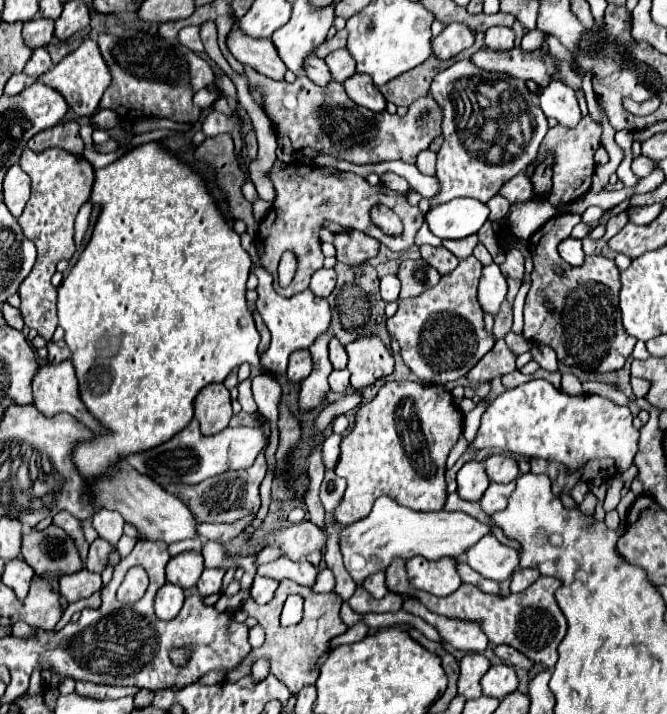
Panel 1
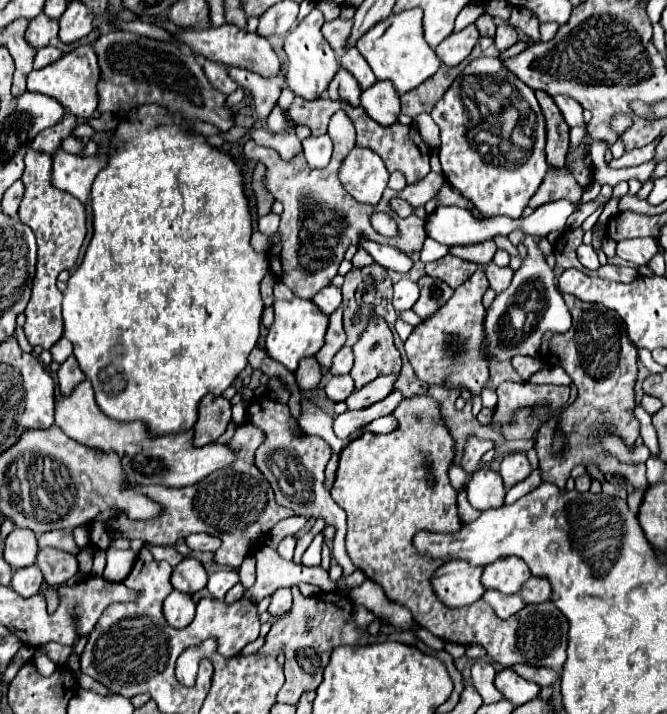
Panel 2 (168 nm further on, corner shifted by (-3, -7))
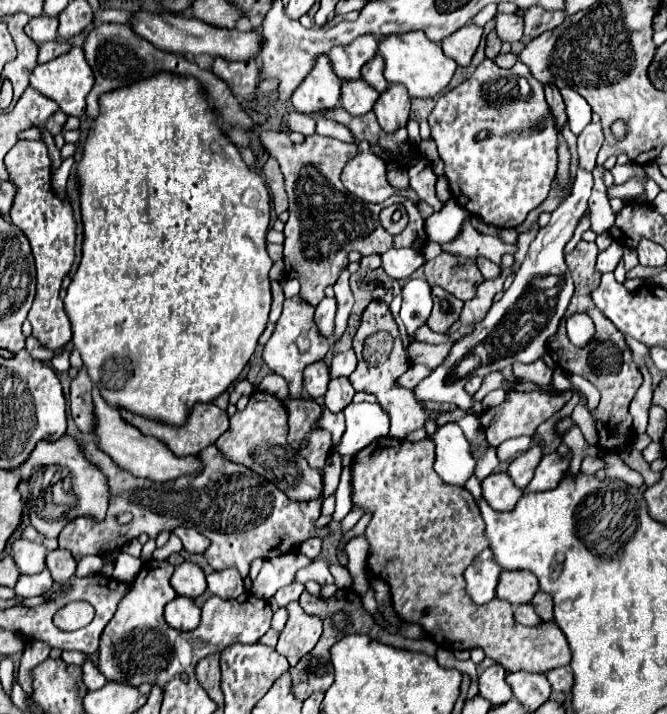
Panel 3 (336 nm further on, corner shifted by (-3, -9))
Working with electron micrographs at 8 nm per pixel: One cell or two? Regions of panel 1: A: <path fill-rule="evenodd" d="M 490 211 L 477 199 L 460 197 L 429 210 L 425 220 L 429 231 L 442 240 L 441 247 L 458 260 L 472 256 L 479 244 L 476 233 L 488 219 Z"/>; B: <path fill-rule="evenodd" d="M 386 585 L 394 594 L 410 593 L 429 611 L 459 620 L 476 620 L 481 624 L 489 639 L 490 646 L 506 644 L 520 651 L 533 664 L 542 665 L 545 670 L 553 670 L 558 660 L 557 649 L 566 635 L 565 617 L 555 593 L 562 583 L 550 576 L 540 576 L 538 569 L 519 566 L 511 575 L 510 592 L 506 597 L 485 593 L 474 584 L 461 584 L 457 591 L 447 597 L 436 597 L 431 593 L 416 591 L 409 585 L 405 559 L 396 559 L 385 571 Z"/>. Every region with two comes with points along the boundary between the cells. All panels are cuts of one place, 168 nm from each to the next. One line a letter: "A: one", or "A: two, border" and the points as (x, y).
A: two, border (475, 234), (472, 233), (461, 238), (446, 238), (442, 240)
B: two, border (541, 576), (525, 589), (511, 593)

